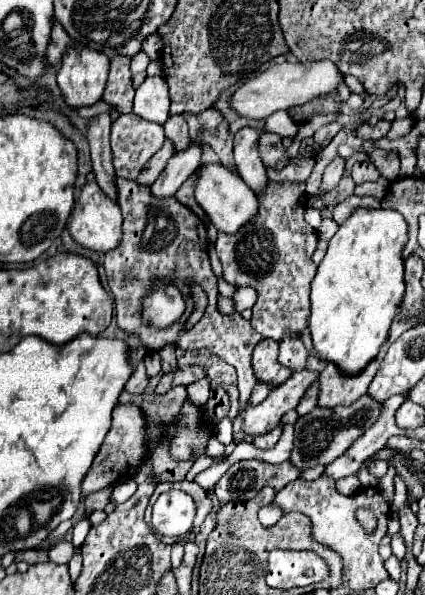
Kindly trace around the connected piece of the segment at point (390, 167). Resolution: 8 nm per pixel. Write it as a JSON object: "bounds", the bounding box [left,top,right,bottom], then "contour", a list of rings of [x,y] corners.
{"bounds":[368,149,400,181],"contour":[[[374,149],[368,153],[368,159],[376,165],[376,169],[380,171],[380,175],[386,181],[394,181],[398,179],[398,167],[400,167],[400,159],[394,153],[382,151],[382,149]]]}

